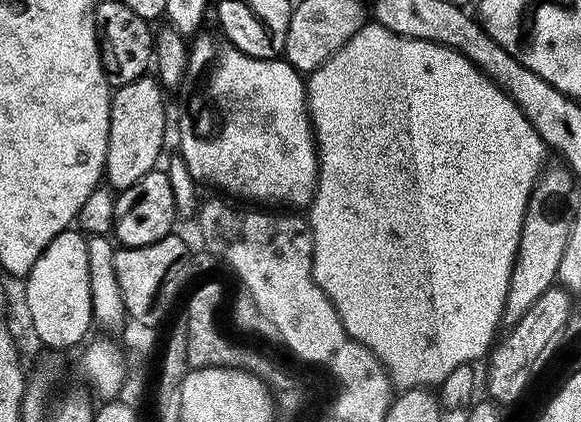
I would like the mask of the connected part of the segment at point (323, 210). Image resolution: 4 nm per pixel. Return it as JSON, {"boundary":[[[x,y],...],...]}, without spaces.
{"boundary":[[[375,23],[364,24],[329,61],[322,63],[322,67],[314,70],[307,78],[306,92],[308,94],[308,115],[312,118],[312,132],[316,138],[316,152],[320,159],[320,174],[316,180],[316,194],[306,213],[308,228],[312,231],[312,277],[318,283],[318,287],[322,287],[322,291],[328,296],[330,303],[338,311],[338,315],[344,324],[344,330],[347,331],[349,337],[353,337],[358,343],[366,346],[384,364],[384,368],[387,369],[388,376],[391,377],[393,386],[397,390],[439,387],[447,375],[450,374],[450,371],[454,370],[454,367],[478,362],[479,357],[482,356],[481,358],[483,358],[493,348],[494,342],[497,340],[498,332],[496,333],[496,328],[501,328],[502,325],[508,284],[512,274],[512,265],[516,261],[516,248],[520,242],[520,232],[524,222],[524,212],[528,206],[528,196],[532,194],[532,188],[535,187],[536,181],[540,178],[541,172],[546,165],[546,160],[544,161],[544,153],[546,154],[544,141],[538,135],[535,127],[528,121],[523,111],[516,106],[514,99],[507,97],[488,78],[487,73],[482,72],[473,61],[463,57],[457,49],[451,49],[445,45],[430,43],[422,39],[400,37],[394,31]]]}

